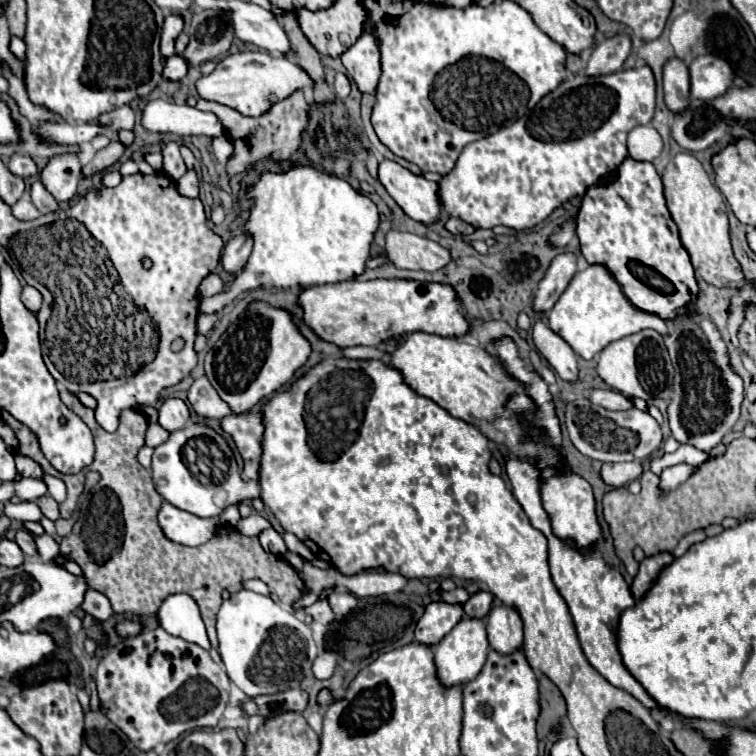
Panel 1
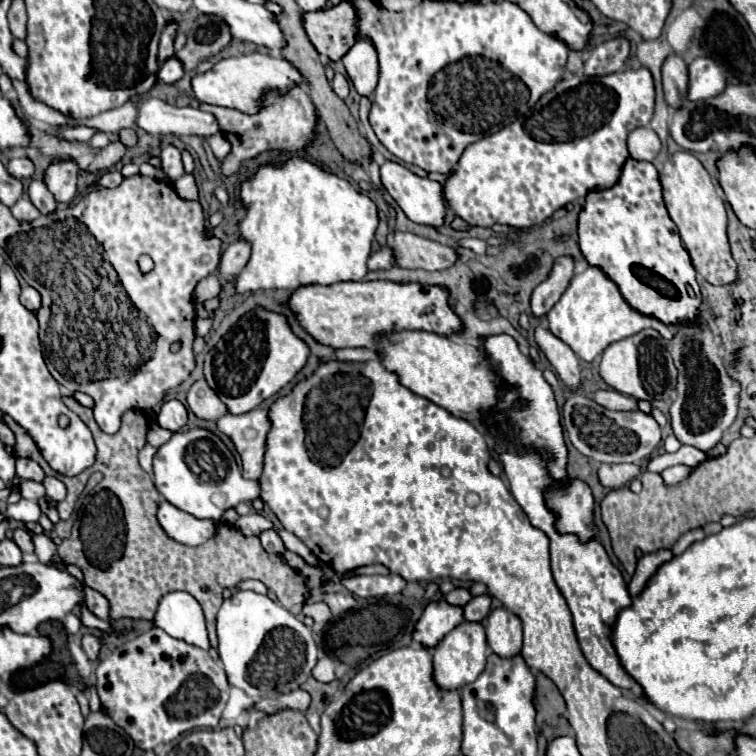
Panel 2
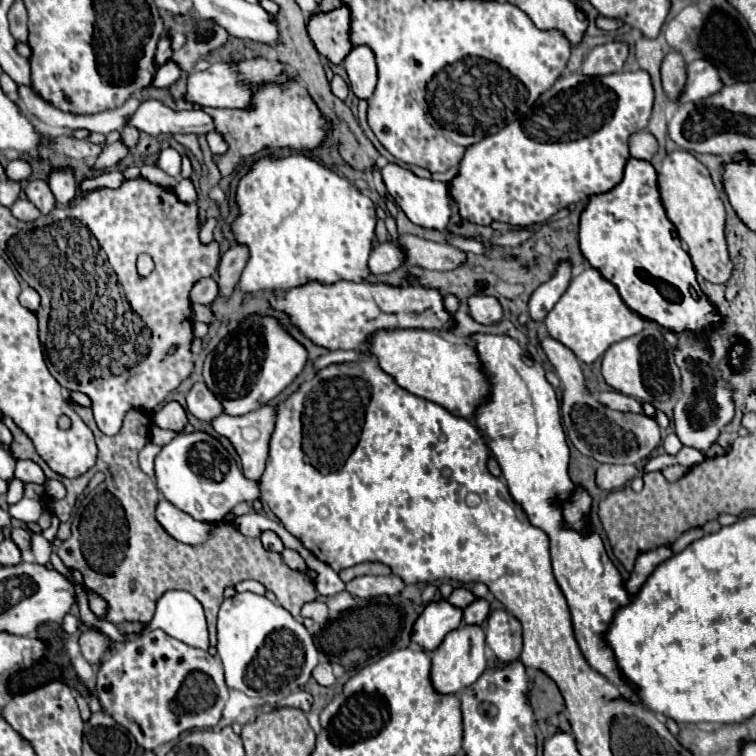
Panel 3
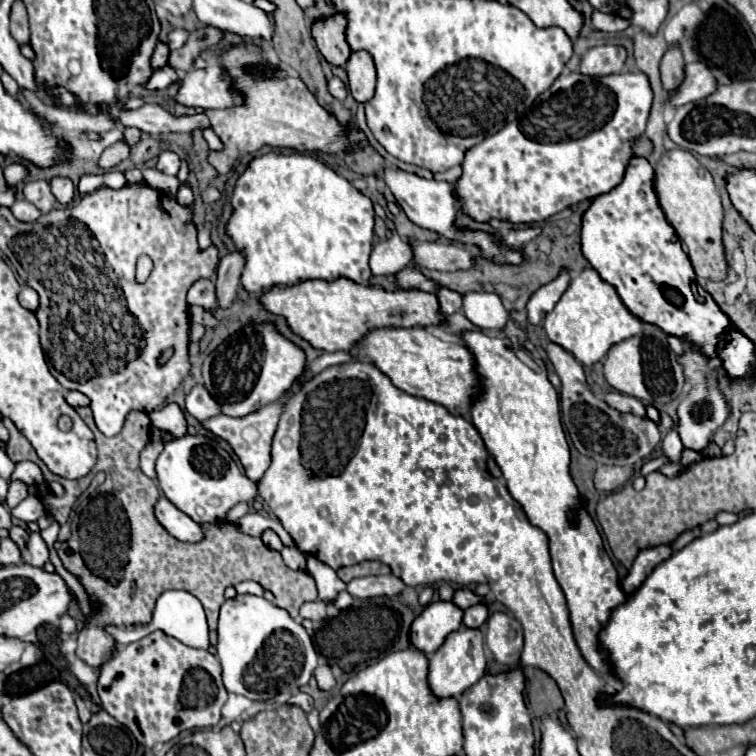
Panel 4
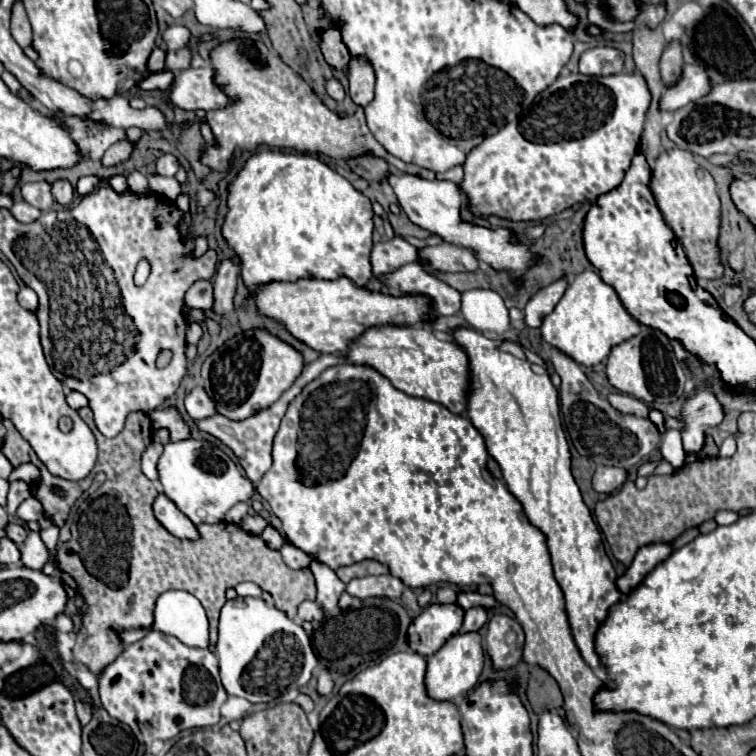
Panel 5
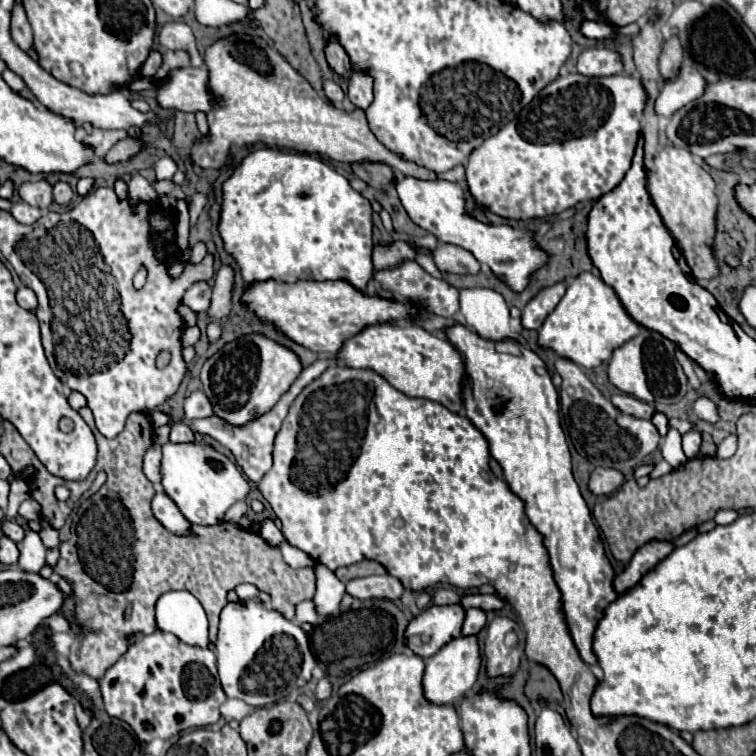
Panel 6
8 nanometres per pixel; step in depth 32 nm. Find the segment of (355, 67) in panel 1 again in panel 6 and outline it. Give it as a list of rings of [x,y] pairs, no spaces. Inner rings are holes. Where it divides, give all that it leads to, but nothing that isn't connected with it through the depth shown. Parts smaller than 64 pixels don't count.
[[[352,68],[352,76],[350,76],[350,88],[348,88],[348,98],[352,100],[354,106],[366,110],[372,104],[372,76],[368,74],[368,70],[358,70]]]

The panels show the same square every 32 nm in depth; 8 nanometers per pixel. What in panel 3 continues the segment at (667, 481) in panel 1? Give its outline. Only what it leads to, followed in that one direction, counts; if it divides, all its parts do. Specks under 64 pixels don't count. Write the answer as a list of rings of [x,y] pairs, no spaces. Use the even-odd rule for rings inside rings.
[[[668,466],[668,468],[662,470],[662,474],[664,474],[664,478],[666,478],[668,482],[676,482],[676,480],[680,480],[682,476],[686,476],[686,472],[688,472],[686,466]]]

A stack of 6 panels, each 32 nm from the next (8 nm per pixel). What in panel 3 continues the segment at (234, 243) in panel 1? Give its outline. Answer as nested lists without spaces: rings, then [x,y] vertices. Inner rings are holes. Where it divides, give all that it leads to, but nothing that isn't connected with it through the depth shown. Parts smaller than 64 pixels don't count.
[[[234,244],[222,254],[220,266],[218,266],[218,284],[220,284],[220,294],[230,296],[232,290],[236,288],[240,274],[248,262],[248,248],[244,244]]]

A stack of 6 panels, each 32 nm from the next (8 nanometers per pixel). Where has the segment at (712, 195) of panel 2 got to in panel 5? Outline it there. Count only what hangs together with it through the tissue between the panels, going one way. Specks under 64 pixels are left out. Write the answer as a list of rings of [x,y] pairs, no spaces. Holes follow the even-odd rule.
[[[682,148],[664,150],[652,168],[650,184],[658,208],[662,210],[666,224],[674,230],[676,238],[684,246],[684,252],[694,268],[696,278],[718,280],[724,276],[724,264],[720,262],[720,198],[716,184],[708,170],[704,170],[696,158]]]

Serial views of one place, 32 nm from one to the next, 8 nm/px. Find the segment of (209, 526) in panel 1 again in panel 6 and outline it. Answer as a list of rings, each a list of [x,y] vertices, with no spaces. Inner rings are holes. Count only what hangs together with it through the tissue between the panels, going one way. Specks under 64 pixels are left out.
[[[158,492],[154,496],[152,510],[154,510],[154,516],[158,518],[158,522],[172,534],[188,536],[192,532],[192,524],[188,524],[188,520],[184,520],[184,516],[180,516],[180,510],[176,508],[176,504],[172,504],[172,500],[164,492]]]

